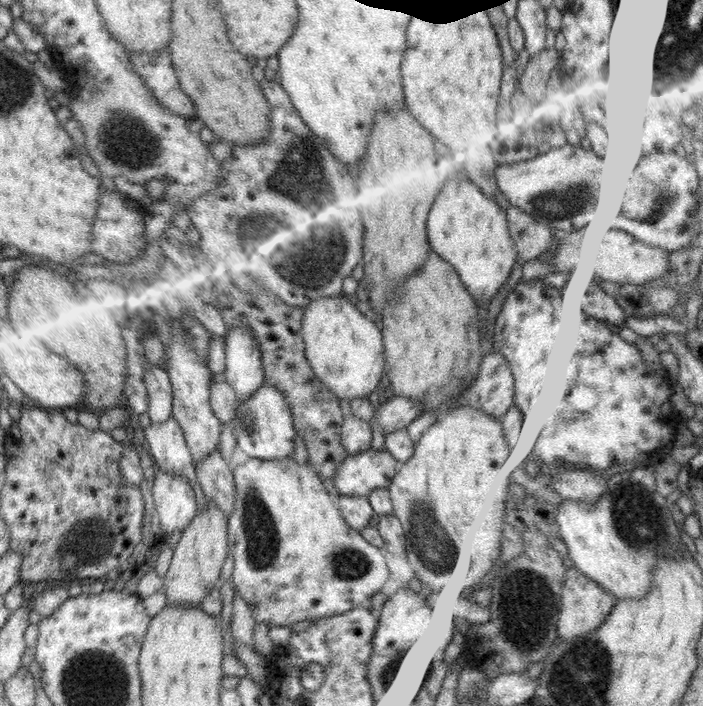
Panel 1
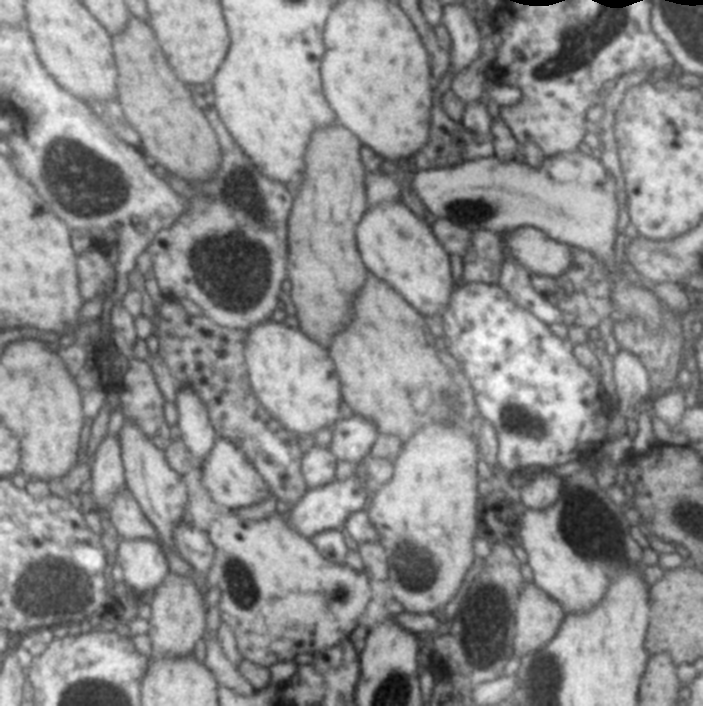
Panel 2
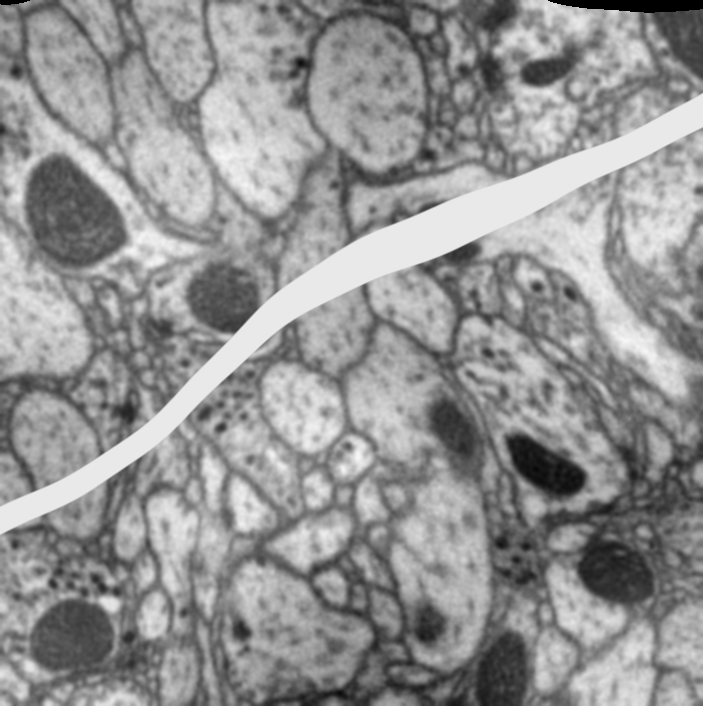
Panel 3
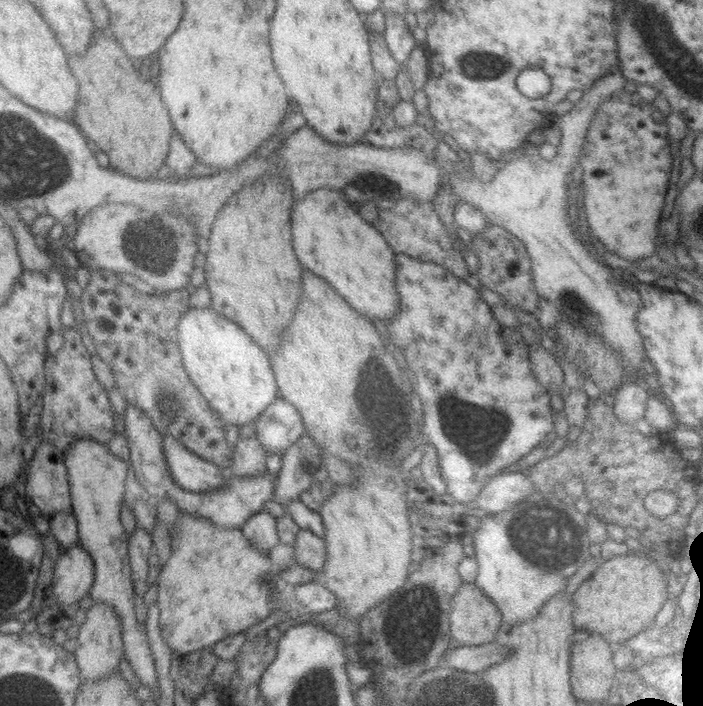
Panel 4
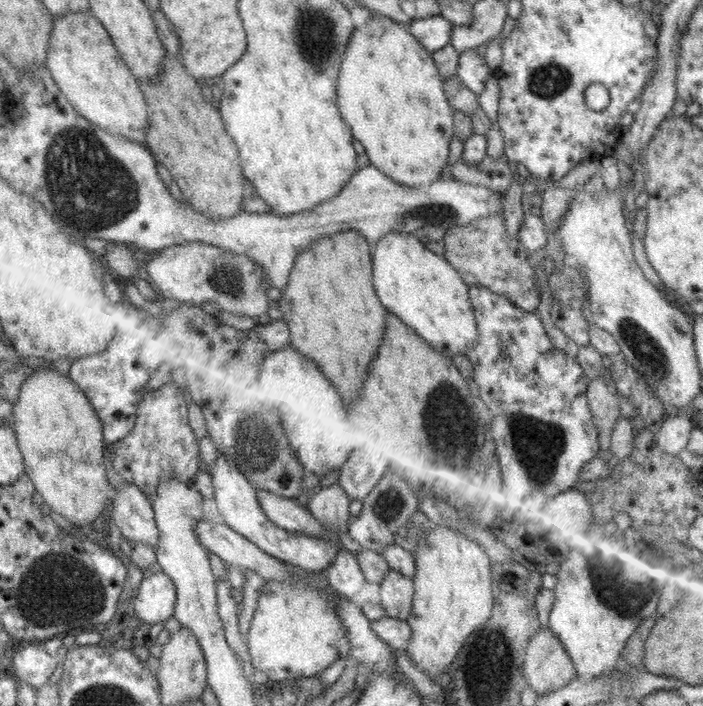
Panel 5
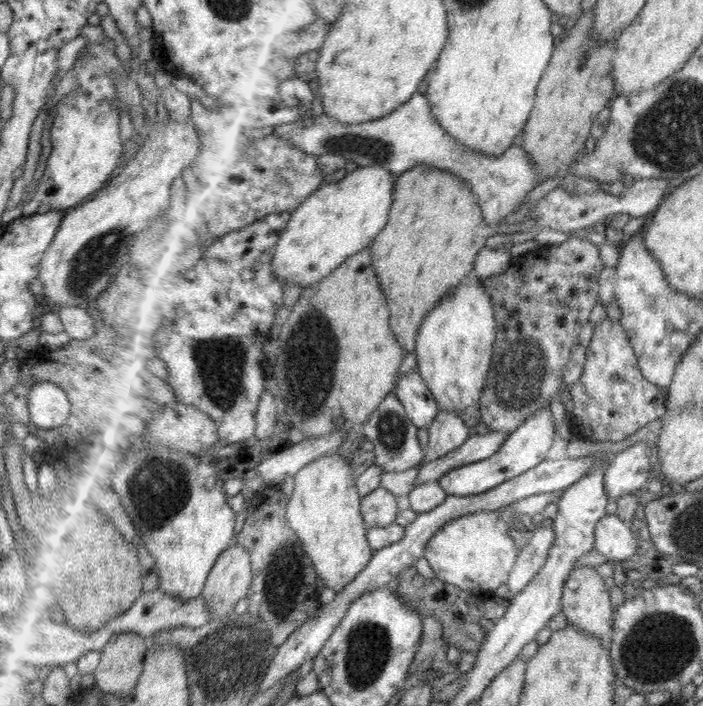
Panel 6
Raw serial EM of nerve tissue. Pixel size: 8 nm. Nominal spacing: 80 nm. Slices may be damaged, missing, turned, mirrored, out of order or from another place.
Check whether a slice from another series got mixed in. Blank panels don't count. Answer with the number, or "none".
none

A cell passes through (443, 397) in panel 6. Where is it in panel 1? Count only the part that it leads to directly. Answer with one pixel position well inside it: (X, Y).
(346, 351)

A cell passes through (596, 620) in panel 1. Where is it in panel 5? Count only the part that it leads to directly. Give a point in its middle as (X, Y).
(547, 668)

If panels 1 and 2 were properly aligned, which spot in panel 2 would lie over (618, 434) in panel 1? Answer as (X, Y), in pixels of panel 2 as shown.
(561, 429)

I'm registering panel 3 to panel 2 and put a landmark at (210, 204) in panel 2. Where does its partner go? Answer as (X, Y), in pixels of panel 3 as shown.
(201, 239)

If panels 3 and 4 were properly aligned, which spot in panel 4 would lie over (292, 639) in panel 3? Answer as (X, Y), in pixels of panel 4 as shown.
(226, 580)

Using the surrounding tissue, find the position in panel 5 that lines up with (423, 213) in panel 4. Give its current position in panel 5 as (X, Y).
(494, 243)

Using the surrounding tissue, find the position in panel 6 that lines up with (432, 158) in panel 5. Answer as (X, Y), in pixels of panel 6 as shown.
(341, 91)

